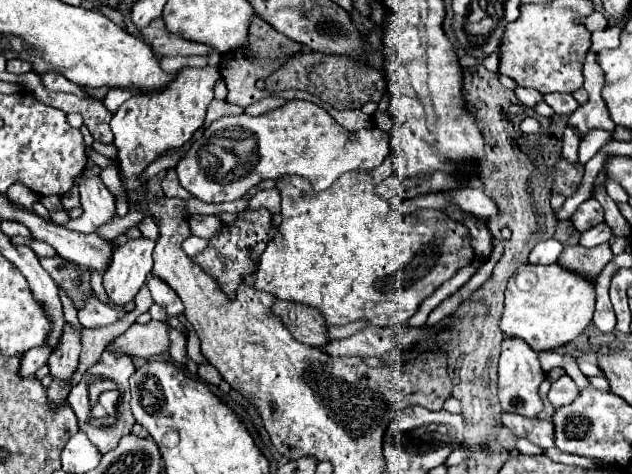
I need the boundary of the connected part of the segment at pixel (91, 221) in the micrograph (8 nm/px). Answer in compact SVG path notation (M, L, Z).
M81 179L79 185L83 215L67 223L69 229L81 233L93 233L99 225L107 223L115 215L115 197L103 185L101 179Z

